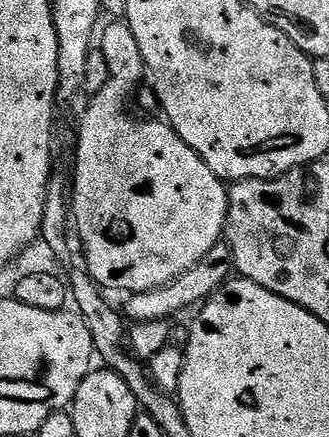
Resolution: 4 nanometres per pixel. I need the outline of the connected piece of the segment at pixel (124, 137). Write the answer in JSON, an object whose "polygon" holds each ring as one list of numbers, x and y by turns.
{"polygon":[[111,93,90,95,89,101,91,103,88,104,87,111,84,112,83,119,79,122,79,134,77,130,77,137,73,142,75,183,73,180,69,186,69,209,70,217,73,219,74,233,79,233,79,238,83,241,83,254,87,257,85,269,92,280,107,290,108,288,127,290,128,295,133,295,146,290,155,290,159,286,169,284,175,278,180,278,186,270,197,265,214,246,220,245,227,225,227,195,229,190,224,179,216,176,209,168,209,164,205,164,205,160,201,160,201,156,197,152,193,152,193,148,189,148,189,144,185,144,185,140,181,140,181,136,177,136,170,125,164,124,162,121,159,121,160,123,131,122,129,115,115,110,108,116,107,123,103,126,103,110,109,109,110,106,119,106,123,102,121,95]]}

